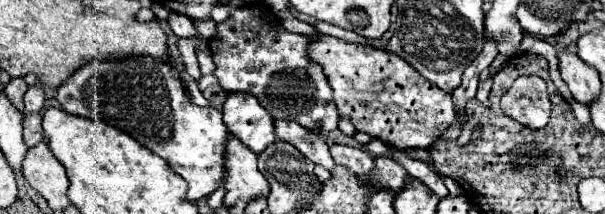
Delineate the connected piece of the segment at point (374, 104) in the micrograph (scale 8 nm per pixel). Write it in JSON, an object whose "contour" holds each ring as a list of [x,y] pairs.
{"contour":[[[315,35],[309,41],[311,61],[323,67],[333,89],[341,117],[351,119],[357,131],[367,133],[399,151],[429,149],[455,121],[451,95],[423,79],[405,59],[371,45],[349,43],[329,35]]]}

